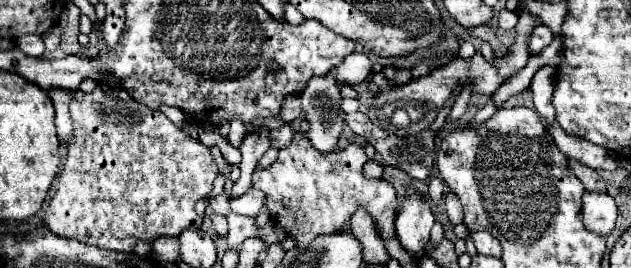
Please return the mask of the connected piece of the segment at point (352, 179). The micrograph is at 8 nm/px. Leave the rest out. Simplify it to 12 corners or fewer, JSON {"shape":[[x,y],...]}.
{"shape":[[302,133],[252,187],[298,247],[358,207],[396,239],[396,191],[364,147],[318,153]]}

